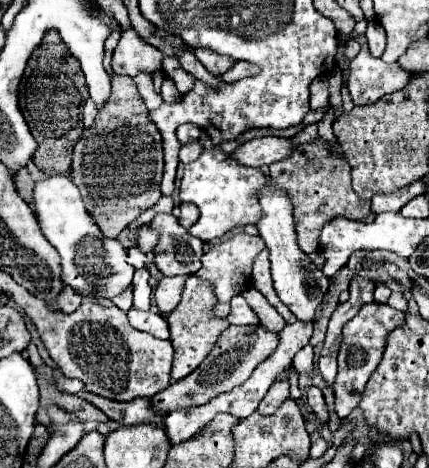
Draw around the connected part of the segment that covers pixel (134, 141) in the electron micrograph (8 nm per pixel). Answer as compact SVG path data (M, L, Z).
M114 74L110 100L98 112L94 124L84 130L72 156L72 180L106 238L118 238L136 216L160 200L162 172L162 136L156 124L150 122L134 80Z

